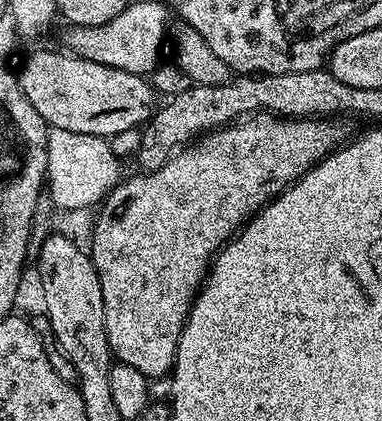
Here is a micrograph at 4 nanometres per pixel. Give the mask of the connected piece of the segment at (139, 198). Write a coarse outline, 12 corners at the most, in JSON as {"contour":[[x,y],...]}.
{"contour":[[255,113],[112,186],[89,254],[148,380],[219,248],[344,142]]}

